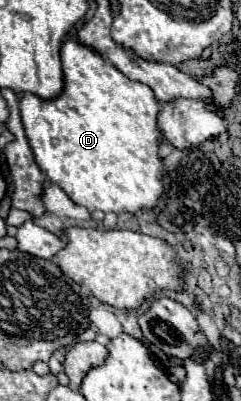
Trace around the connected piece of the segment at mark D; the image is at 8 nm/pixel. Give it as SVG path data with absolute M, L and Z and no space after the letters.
M64 40L60 56L64 88L56 98L42 100L30 92L18 98L24 132L38 168L76 204L86 206L90 212L136 212L156 206L162 194L162 160L158 158L160 130L156 126L160 106L156 104L154 92L146 84L126 78L114 64L108 66L96 50L82 42Z

